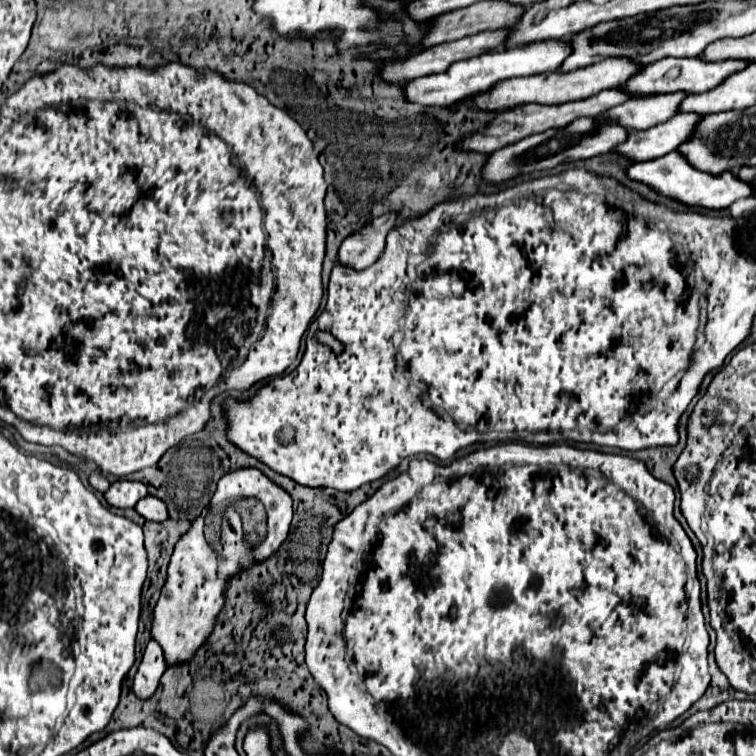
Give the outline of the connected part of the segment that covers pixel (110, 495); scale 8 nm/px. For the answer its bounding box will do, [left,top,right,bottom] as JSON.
[104,480,148,508]

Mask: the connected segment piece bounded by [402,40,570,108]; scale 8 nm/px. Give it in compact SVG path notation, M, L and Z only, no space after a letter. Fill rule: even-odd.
M546 40L546 42L534 42L526 46L512 46L496 52L486 52L482 56L474 56L470 60L454 62L446 72L442 74L430 74L416 80L410 80L404 84L404 98L408 102L416 102L422 106L454 106L462 102L466 96L474 96L478 92L486 92L490 86L494 86L500 80L516 78L516 76L532 76L542 72L556 72L564 58L570 56L570 46L566 40Z

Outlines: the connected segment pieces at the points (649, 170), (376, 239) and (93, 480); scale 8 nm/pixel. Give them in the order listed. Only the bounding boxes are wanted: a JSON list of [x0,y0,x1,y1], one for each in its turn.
[[626,152,752,210],[338,216,394,270],[88,470,110,494]]

